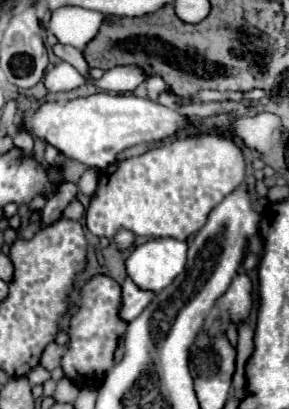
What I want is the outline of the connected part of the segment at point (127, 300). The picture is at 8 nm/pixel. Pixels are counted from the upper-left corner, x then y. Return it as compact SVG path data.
M130 278L122 284L122 302L120 302L120 318L124 322L132 322L154 298L154 294L148 294L148 290L140 290Z

